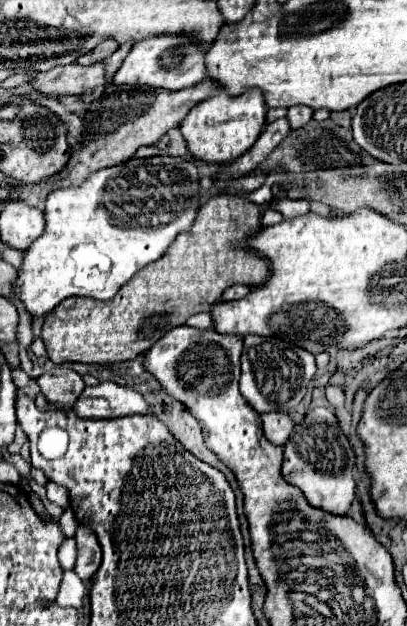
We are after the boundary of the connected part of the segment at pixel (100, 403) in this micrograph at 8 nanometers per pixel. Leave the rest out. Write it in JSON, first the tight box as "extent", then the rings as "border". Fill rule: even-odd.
{"extent":[74,381,150,419],"border":[[[104,381],[94,387],[84,387],[74,411],[84,419],[112,419],[134,413],[148,415],[150,403],[146,403],[146,397],[132,387]]]}

